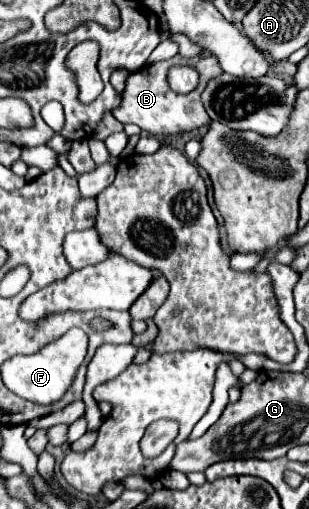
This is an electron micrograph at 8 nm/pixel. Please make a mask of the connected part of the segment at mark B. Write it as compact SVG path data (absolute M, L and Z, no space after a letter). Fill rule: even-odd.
M174 57L168 61L160 61L154 65L146 65L138 71L134 71L128 79L126 79L126 89L122 93L122 105L112 111L112 115L120 121L120 123L134 123L138 125L142 131L150 133L150 135L174 135L174 133L184 133L184 131L192 131L202 127L204 123L208 123L208 113L204 111L204 105L200 103L200 91L204 91L204 83L208 83L208 79L212 75L220 75L220 67L216 67L216 59L200 59L200 57L192 57L192 59L182 59L182 57ZM174 65L190 65L198 71L200 79L198 79L198 87L186 95L176 93L170 89L168 85L168 69Z

